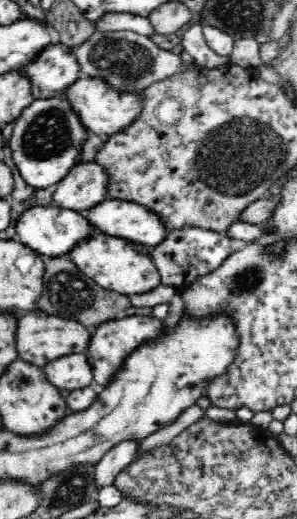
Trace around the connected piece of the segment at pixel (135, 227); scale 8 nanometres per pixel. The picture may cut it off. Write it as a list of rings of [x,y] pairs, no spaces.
[[[108,199],[102,204],[93,206],[85,213],[85,217],[91,221],[91,225],[97,231],[107,233],[109,236],[137,241],[137,243],[147,245],[149,248],[167,240],[170,232],[167,223],[161,219],[159,213],[153,211],[147,205],[138,204],[131,200]]]

